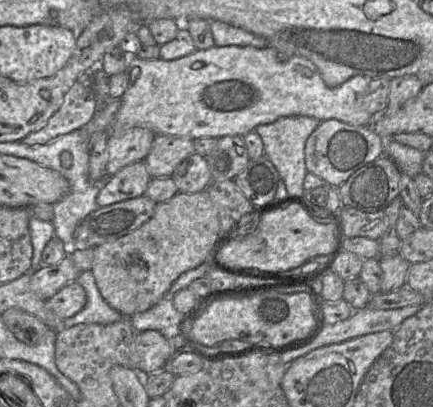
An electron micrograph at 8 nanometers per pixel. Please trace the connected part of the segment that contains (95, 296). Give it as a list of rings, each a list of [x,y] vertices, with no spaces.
[[[91,270],[81,272],[77,282],[85,289],[87,302],[80,312],[63,321],[64,328],[89,323],[107,325],[123,318],[118,311],[110,307],[103,299]]]

